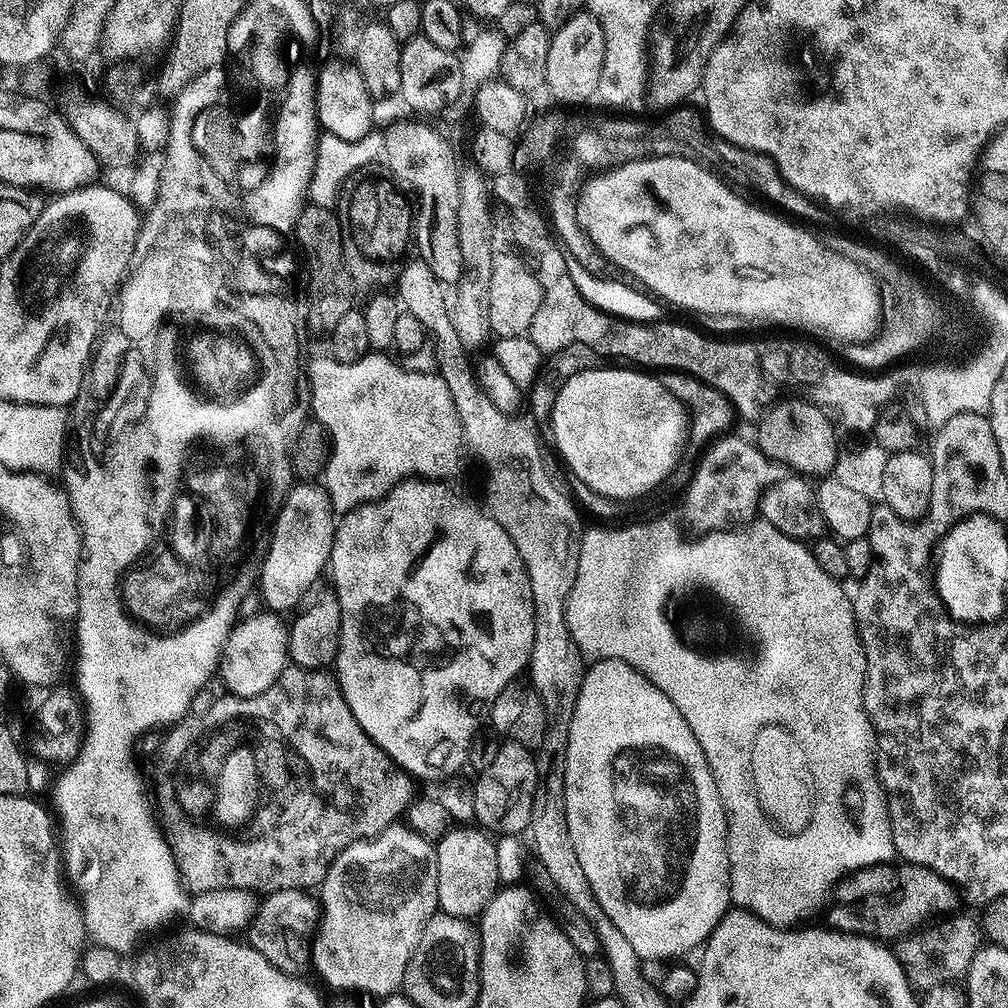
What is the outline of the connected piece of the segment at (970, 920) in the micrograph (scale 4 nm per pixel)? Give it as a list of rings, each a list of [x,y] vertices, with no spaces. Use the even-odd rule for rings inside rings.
[[[952,914],[903,937],[894,951],[908,983],[916,990],[927,990],[935,984],[960,982],[967,977],[974,954],[982,947],[982,924],[972,916]]]

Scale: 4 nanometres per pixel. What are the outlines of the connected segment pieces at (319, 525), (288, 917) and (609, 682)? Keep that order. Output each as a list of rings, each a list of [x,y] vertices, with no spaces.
[[[296,482],[289,487],[284,505],[275,513],[274,519],[276,524],[274,520],[270,528],[268,550],[263,553],[258,568],[258,592],[271,611],[285,614],[295,609],[298,598],[317,583],[320,571],[329,567],[338,516],[332,510],[323,483]]]
[[[302,888],[269,892],[259,901],[256,916],[246,929],[247,943],[251,944],[270,966],[291,976],[303,977],[312,963],[310,941],[316,935],[322,909],[315,895]]]
[[[597,660],[589,663],[584,673],[582,690],[578,690],[578,702],[574,706],[566,750],[566,823],[570,825],[570,839],[574,841],[578,862],[590,882],[590,890],[594,890],[598,906],[602,906],[602,910],[606,910],[606,918],[610,918],[610,922],[614,922],[614,926],[622,930],[630,946],[634,946],[634,950],[640,955],[641,961],[684,958],[691,948],[699,949],[707,941],[708,935],[730,910],[732,891],[728,861],[728,820],[724,817],[724,807],[718,798],[718,786],[714,786],[714,774],[710,774],[706,754],[702,754],[702,746],[698,746],[694,730],[686,726],[686,718],[678,714],[678,706],[674,706],[674,702],[670,702],[670,698],[666,698],[666,694],[662,694],[662,690],[658,690],[654,682],[650,682],[641,672],[634,670],[634,666],[621,660]]]

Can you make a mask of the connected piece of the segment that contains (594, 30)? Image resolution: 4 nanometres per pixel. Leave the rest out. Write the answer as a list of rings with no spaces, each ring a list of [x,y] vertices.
[[[581,10],[569,18],[562,27],[555,29],[550,36],[550,50],[546,54],[546,70],[543,87],[557,100],[560,106],[584,104],[593,99],[598,90],[602,74],[604,39],[598,22],[586,10]]]

